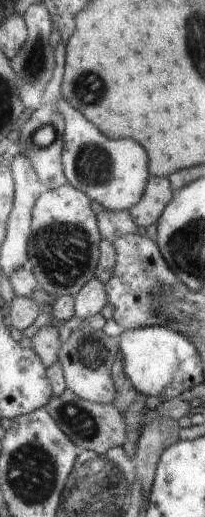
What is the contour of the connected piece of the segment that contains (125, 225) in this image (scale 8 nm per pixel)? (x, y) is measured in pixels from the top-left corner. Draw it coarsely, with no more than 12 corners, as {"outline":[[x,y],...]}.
{"outline":[[99,208],[105,240],[125,235],[139,235],[132,210]]}

